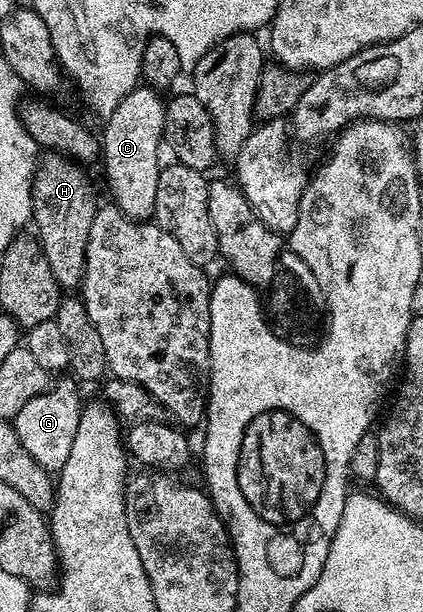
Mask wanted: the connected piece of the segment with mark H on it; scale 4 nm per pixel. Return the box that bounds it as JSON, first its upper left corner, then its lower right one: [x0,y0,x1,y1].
[32,151,100,291]

